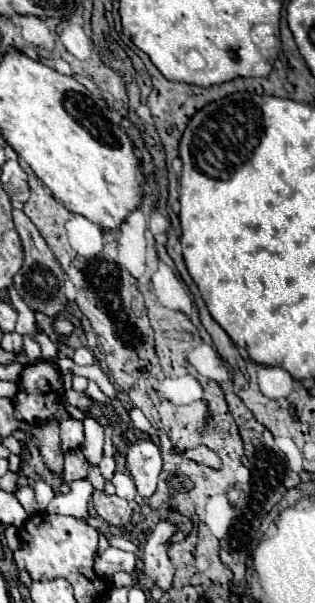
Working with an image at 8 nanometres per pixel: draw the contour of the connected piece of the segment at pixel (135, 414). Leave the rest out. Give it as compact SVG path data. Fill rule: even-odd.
M138 408L125 409L131 419L133 426L136 429L146 432L150 436L159 435L161 432L154 428L148 419L143 415L143 413Z

